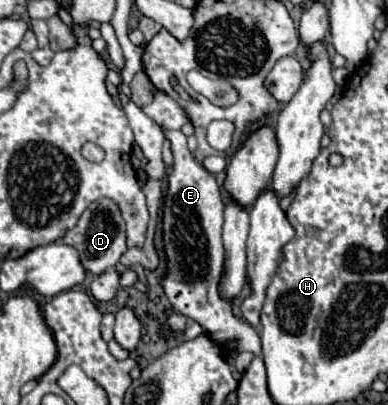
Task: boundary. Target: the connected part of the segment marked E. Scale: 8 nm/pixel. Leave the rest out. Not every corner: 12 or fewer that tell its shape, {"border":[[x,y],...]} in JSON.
{"border":[[181,131],[163,203],[171,305],[213,339],[261,339],[221,297],[223,199]]}

